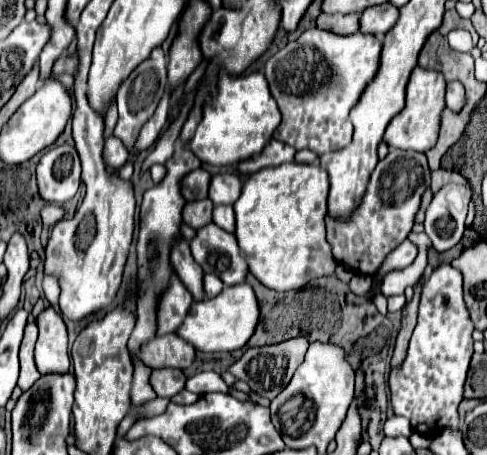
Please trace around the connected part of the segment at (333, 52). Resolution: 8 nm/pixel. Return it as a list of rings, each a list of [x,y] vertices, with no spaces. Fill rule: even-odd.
[[[309,28],[297,40],[271,56],[265,64],[265,76],[273,98],[283,114],[281,126],[273,138],[317,154],[345,148],[351,142],[349,112],[359,102],[367,84],[377,76],[381,66],[383,42],[373,34],[339,36],[329,30]],[[281,130],[281,136],[279,136]]]

